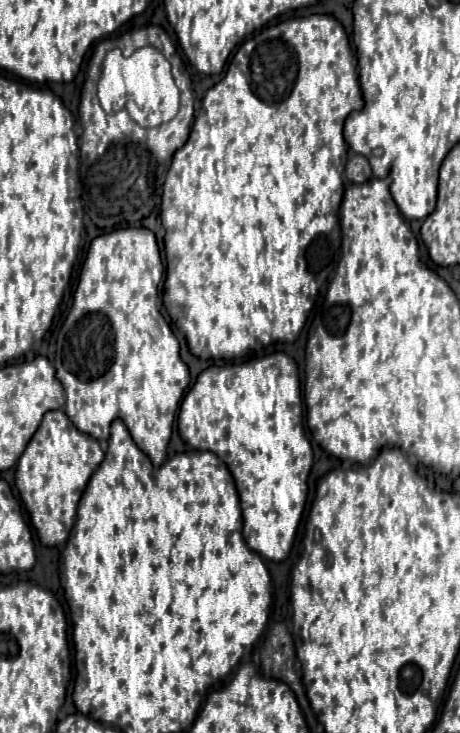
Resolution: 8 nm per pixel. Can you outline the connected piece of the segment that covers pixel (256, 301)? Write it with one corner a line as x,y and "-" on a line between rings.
308,16
308,18
290,18
278,22
276,26
264,28
260,34
246,40
238,52
234,54
232,62
224,78
206,92
202,100
202,110
192,126
188,142
176,150
170,170
164,182
162,194
162,212
160,220
164,230
168,230
168,270
164,282
164,306
176,322
180,330
184,330
188,350
204,360
232,360
242,358
248,352
258,352
276,342
294,342
312,310
314,296
318,288
328,282
338,268
340,260
340,224
338,224
338,208
344,196
344,166
346,166
346,142
342,136
346,116
350,112
362,110
362,92
358,84
354,56
350,52
348,36
342,24
332,16

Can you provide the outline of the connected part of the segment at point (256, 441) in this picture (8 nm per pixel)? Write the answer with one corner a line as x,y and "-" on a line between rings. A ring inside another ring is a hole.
276,352
260,360
206,368
180,404
178,434
192,448
214,452
230,468
240,496
246,544
266,560
288,558
314,462
302,422
296,362

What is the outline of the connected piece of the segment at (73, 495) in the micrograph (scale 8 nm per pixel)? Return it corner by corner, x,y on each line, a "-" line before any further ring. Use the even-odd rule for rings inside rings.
62,410
48,412
44,416
16,468
16,488
42,544
66,544
76,522
76,508
82,492
86,490
90,476
98,470
102,460
104,452
98,440
82,434

